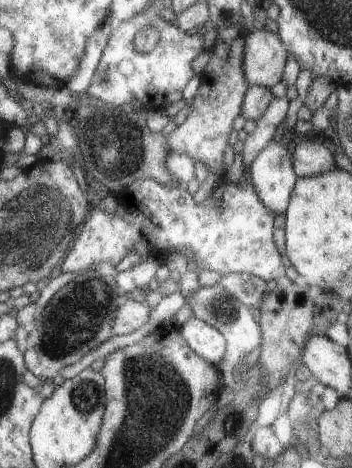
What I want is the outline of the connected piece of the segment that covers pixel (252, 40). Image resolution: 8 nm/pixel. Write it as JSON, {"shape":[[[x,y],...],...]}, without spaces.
{"shape":[[[255,27],[245,37],[243,51],[243,71],[249,87],[273,87],[283,79],[285,63],[289,53],[281,43],[277,33],[263,31],[263,27]]]}

